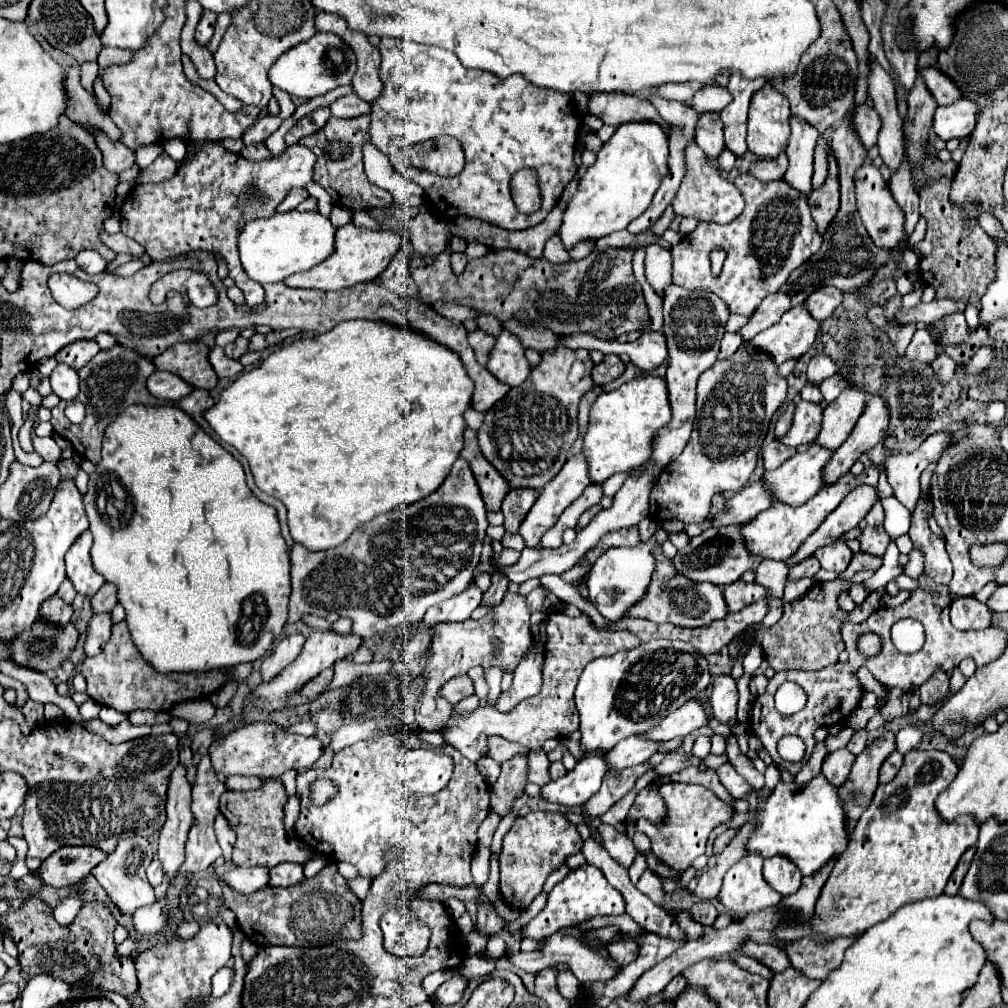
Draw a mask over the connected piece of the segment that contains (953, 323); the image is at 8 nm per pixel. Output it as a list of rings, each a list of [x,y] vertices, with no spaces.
[[[963,312],[947,314],[947,316],[943,316],[941,320],[929,324],[927,328],[935,328],[935,330],[937,330],[935,342],[937,342],[939,346],[943,346],[943,348],[965,344],[965,342],[969,342],[969,336],[971,336],[971,328],[969,328],[969,324],[965,322]]]

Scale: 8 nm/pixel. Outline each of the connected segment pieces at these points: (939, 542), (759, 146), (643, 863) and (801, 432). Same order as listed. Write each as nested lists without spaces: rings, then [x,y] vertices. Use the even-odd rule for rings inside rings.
[[[935,464],[927,466],[921,474],[921,494],[915,510],[911,514],[911,528],[909,536],[919,550],[925,552],[925,574],[929,574],[937,584],[949,584],[951,580],[951,560],[945,550],[943,538],[935,536],[929,530],[929,516],[933,514],[933,500],[931,500],[931,476],[933,476]]]
[[[771,84],[751,98],[747,119],[747,146],[759,158],[777,158],[789,140],[789,102]]]
[[[637,852],[637,858],[635,858],[635,862],[631,864],[631,868],[629,868],[631,880],[633,880],[633,882],[637,882],[637,880],[639,880],[639,876],[641,876],[645,870],[647,870],[647,860],[645,860],[645,854],[643,854],[643,852]]]
[[[799,402],[795,408],[795,418],[791,430],[781,438],[787,446],[801,446],[801,444],[811,444],[819,436],[821,428],[821,418],[823,418],[823,408],[813,402]]]

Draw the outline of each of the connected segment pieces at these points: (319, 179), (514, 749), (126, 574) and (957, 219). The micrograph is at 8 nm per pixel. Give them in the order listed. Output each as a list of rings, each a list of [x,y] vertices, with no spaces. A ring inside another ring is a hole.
[[[369,114],[349,118],[349,120],[329,118],[327,124],[319,132],[315,132],[299,142],[303,146],[311,146],[311,150],[315,152],[317,164],[315,164],[313,180],[317,184],[321,184],[331,194],[331,200],[335,206],[341,206],[347,210],[367,210],[373,206],[381,206],[381,208],[393,206],[393,196],[387,190],[371,184],[367,180],[365,170],[363,170],[363,144],[367,144],[371,140],[369,124],[371,124]]]
[[[491,736],[489,738],[491,744],[491,758],[497,760],[499,764],[505,762],[507,758],[511,758],[513,754],[523,754],[523,752],[530,752],[525,746],[517,744],[517,742],[509,742],[503,736]]]
[[[131,404],[127,406],[107,428],[103,436],[103,458],[95,466],[95,472],[89,476],[89,486],[83,496],[83,504],[89,518],[89,530],[95,538],[91,548],[93,566],[103,578],[117,586],[119,602],[123,604],[127,616],[127,626],[131,630],[131,638],[143,658],[161,672],[193,672],[193,670],[211,670],[223,666],[237,666],[241,662],[255,662],[265,656],[281,636],[281,628],[287,622],[287,604],[291,596],[291,580],[289,580],[289,556],[285,540],[279,532],[279,520],[273,506],[263,504],[255,494],[251,494],[243,466],[223,448],[219,446],[205,430],[181,408],[177,406],[145,406]]]
[[[951,178],[927,180],[921,190],[921,216],[927,218],[927,236],[913,246],[919,252],[919,270],[927,286],[935,288],[935,298],[957,298],[969,304],[971,294],[983,294],[995,276],[995,242],[979,226],[977,218],[967,218],[963,208],[949,198]]]

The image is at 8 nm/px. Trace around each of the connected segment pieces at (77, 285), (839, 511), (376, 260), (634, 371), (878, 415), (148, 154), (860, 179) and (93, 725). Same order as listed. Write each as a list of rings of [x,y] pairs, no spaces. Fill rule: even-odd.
[[[73,274],[49,276],[49,288],[53,298],[67,310],[75,310],[93,300],[99,288],[91,282],[83,282]]]
[[[875,486],[853,488],[843,498],[843,502],[827,516],[827,520],[811,534],[811,538],[807,538],[807,542],[799,548],[799,554],[795,554],[793,558],[787,560],[787,564],[793,566],[793,564],[801,562],[803,558],[811,556],[817,548],[833,544],[841,534],[855,528],[867,516],[867,512],[873,508],[875,502],[879,502]]]
[[[353,222],[337,228],[335,236],[335,252],[327,262],[321,262],[319,266],[295,274],[295,278],[287,278],[285,284],[295,286],[295,288],[317,288],[317,290],[345,290],[351,288],[359,282],[369,282],[375,280],[391,262],[391,258],[401,250],[403,238],[395,232],[385,232],[385,230],[371,230],[363,226],[355,226]]]
[[[631,362],[626,365],[625,372],[619,378],[615,379],[613,382],[602,386],[603,392],[609,392],[611,390],[617,389],[622,384],[636,378],[641,373],[637,367],[635,367]]]
[[[871,394],[867,398],[867,406],[859,422],[855,424],[855,430],[851,432],[847,442],[839,446],[835,458],[831,458],[831,462],[827,464],[827,484],[835,482],[845,472],[849,472],[863,452],[875,448],[887,436],[887,426],[889,426],[889,406],[881,394]]]
[[[152,144],[149,146],[143,146],[137,149],[137,166],[139,168],[145,168],[153,163],[153,161],[162,154],[164,149],[160,144]]]
[[[863,164],[857,174],[855,174],[855,192],[857,192],[857,210],[863,218],[863,224],[875,242],[875,246],[881,248],[895,248],[903,242],[907,242],[907,232],[905,232],[905,216],[899,204],[895,202],[889,186],[885,184],[881,172],[871,164]]]
[[[95,718],[95,720],[85,722],[83,726],[87,726],[87,730],[97,732],[99,736],[103,736],[111,744],[121,744],[121,742],[127,742],[127,740],[137,740],[137,738],[143,738],[143,736],[151,734],[151,726],[133,726],[129,720],[123,720],[121,724],[111,726],[111,724],[105,724],[99,718]]]

